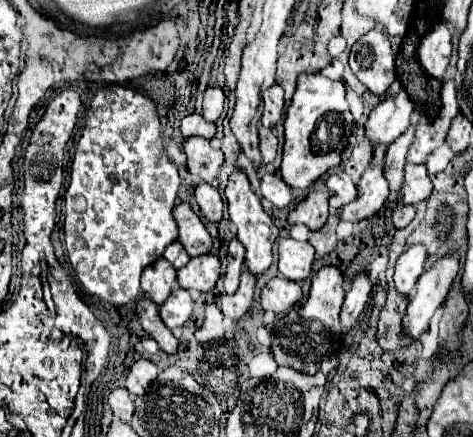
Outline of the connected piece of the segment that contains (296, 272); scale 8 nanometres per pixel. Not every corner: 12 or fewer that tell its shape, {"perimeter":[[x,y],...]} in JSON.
{"perimeter":[[279,240],[279,272],[303,282],[311,274],[313,246]]}

